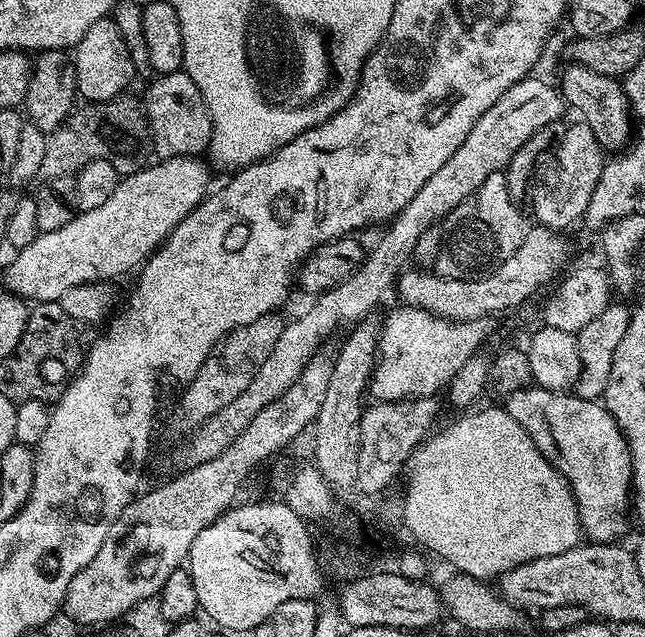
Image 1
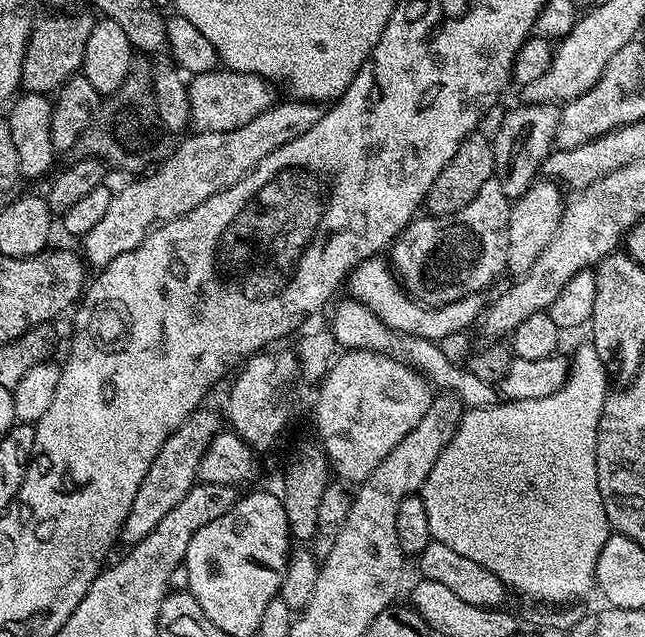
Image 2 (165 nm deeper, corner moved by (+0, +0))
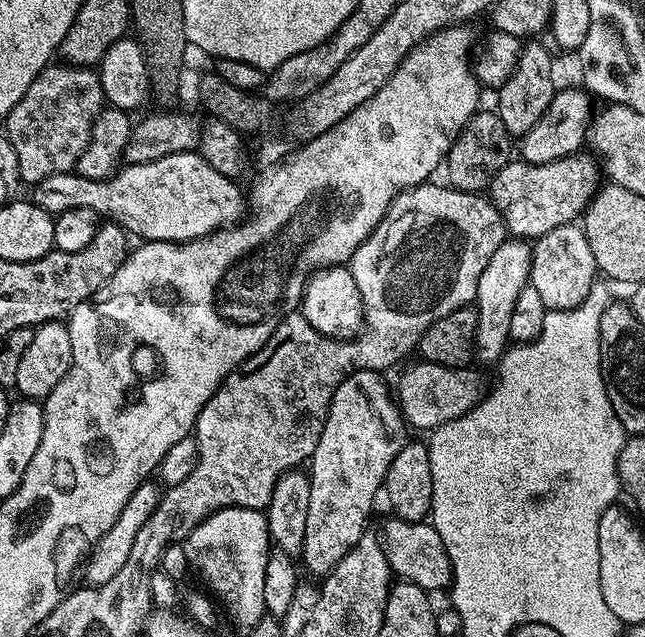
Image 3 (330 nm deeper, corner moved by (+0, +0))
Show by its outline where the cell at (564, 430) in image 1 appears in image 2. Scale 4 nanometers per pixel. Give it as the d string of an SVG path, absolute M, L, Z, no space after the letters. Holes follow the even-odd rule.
M344 298L344 301L332 312L330 331L333 340L341 349L365 348L371 352L387 352L397 358L403 358L427 377L433 389L455 396L465 409L492 408L498 402L497 385L482 382L482 378L478 378L478 374L474 374L466 366L460 365L459 368L440 349L443 347L437 341L395 332L390 326L386 326L386 322L382 322L382 318L378 318L378 314L374 314L374 310L370 310L362 302Z

